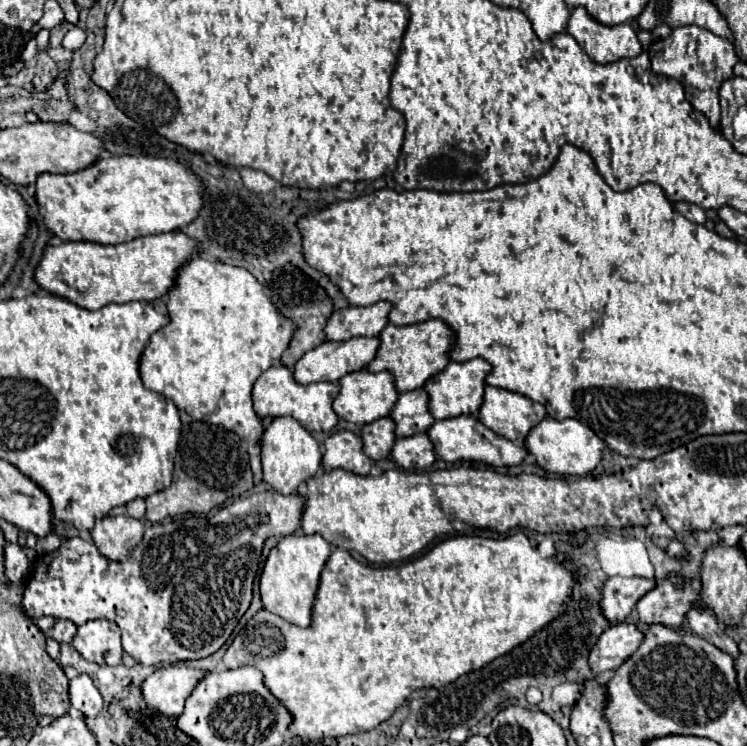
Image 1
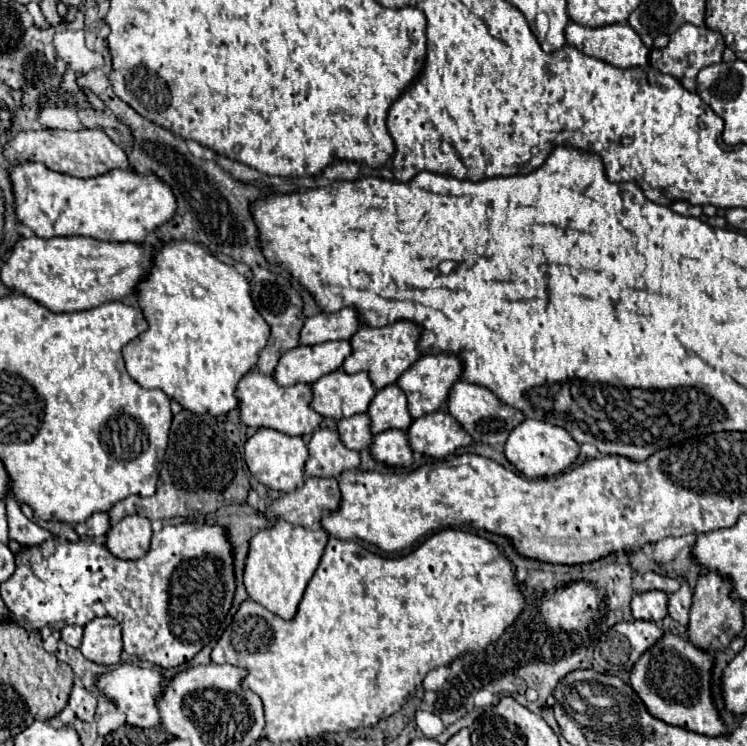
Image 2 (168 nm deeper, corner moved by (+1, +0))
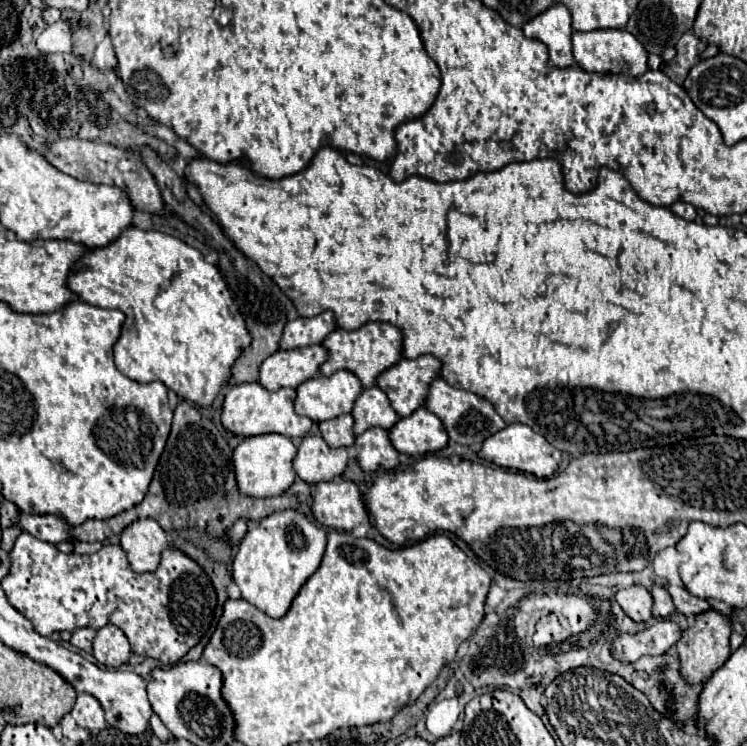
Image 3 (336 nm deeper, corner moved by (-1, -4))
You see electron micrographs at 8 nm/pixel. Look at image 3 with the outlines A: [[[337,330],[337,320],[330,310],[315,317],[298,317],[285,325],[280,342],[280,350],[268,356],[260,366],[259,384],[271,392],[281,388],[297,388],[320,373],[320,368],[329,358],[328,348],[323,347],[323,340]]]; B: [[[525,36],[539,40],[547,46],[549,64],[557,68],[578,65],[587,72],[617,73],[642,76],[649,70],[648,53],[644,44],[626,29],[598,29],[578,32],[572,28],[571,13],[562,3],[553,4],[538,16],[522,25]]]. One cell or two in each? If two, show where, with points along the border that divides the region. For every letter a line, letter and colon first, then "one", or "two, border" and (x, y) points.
A: two, border (321, 345), (314, 344), (304, 347), (293, 347), (291, 349), (280, 349)
B: two, border (574, 31), (571, 34), (571, 51), (576, 64)

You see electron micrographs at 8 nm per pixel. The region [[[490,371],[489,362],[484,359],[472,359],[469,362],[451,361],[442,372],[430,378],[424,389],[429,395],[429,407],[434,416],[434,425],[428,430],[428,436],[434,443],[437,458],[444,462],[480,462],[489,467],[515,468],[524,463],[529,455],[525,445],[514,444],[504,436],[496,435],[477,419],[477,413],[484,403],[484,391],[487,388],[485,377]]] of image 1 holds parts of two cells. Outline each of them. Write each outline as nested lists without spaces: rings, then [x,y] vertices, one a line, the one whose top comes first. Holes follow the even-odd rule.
[[[472,359],[469,362],[451,361],[442,372],[430,378],[424,389],[429,395],[429,407],[434,420],[477,416],[481,404],[484,403],[484,391],[487,388],[485,377],[488,377],[489,371],[489,362],[484,359]]]
[[[458,416],[448,418],[447,420],[434,421],[434,425],[428,430],[428,436],[434,443],[434,451],[437,458],[444,462],[480,462],[488,464],[489,467],[501,468],[503,471],[507,468],[515,468],[524,463],[529,455],[525,445],[514,444],[512,440],[504,439],[504,436],[496,435],[490,428],[480,423],[477,416]]]

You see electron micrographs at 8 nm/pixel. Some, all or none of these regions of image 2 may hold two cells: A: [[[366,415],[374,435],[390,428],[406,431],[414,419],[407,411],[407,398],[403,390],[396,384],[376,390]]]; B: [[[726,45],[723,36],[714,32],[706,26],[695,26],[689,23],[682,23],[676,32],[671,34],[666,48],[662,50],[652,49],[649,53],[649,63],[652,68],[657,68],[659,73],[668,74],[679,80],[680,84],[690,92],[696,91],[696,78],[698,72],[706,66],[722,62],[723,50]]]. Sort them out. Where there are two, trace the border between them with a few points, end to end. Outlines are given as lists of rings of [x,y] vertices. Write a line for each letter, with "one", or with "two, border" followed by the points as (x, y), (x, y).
A: one
B: one

